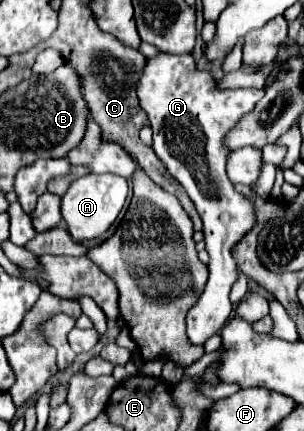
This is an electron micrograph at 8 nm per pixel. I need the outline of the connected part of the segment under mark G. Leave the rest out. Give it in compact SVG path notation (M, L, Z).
M163 53L155 59L147 59L137 85L137 95L143 111L149 115L149 127L153 129L153 151L165 165L167 173L187 191L203 221L205 245L211 257L209 281L197 303L187 313L187 339L191 345L205 345L211 335L221 331L233 313L229 293L233 283L239 279L233 249L257 223L253 201L237 193L227 177L229 147L225 147L225 135L237 125L241 115L253 111L265 91L219 89L213 73L197 69L191 55Z

